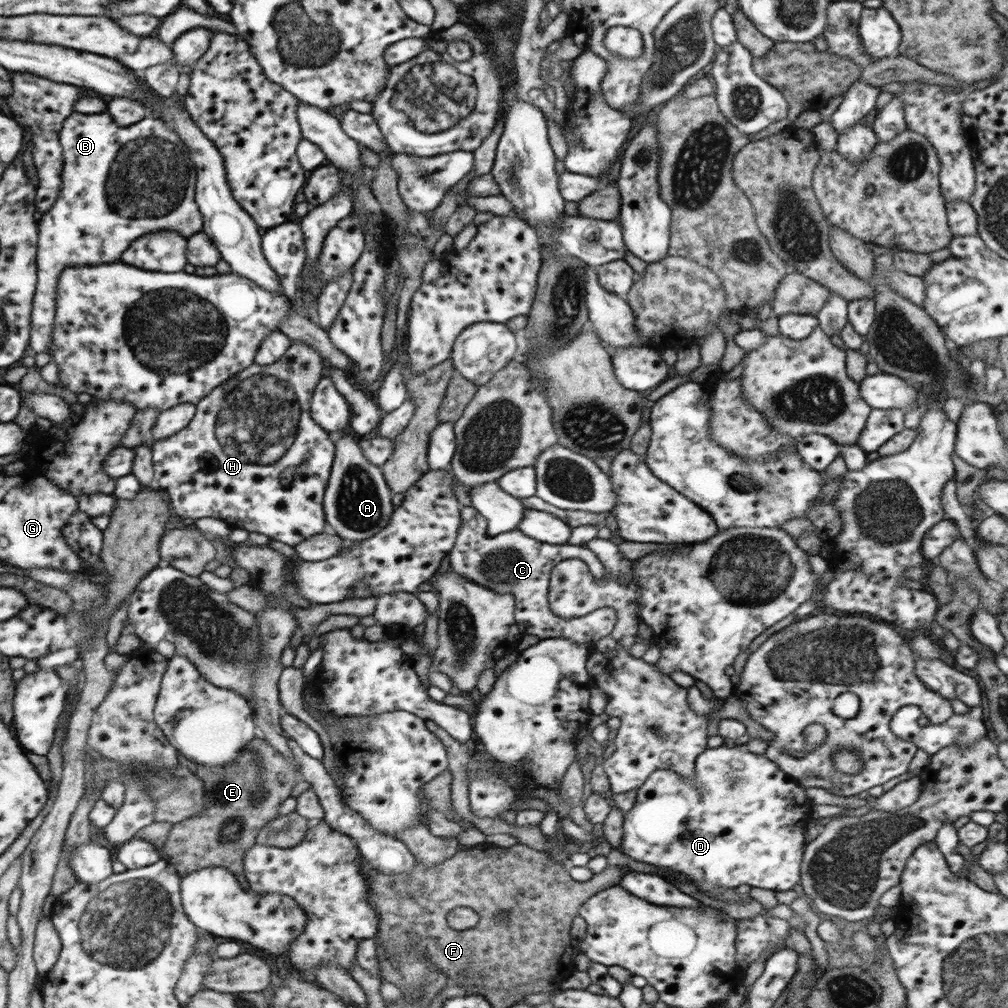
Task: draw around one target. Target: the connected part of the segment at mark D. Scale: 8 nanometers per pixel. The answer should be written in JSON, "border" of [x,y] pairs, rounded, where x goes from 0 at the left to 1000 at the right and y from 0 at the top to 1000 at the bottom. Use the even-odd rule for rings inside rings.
{"border":[[[719,738],[715,741],[700,742],[689,752],[688,771],[675,771],[671,766],[665,764],[651,764],[647,766],[641,776],[632,784],[632,791],[629,800],[618,809],[618,835],[616,841],[617,846],[633,853],[633,855],[641,855],[651,860],[661,860],[679,867],[685,875],[688,875],[690,879],[694,879],[696,885],[700,889],[710,891],[713,883],[718,881],[729,882],[734,878],[752,879],[752,881],[760,881],[767,885],[778,885],[778,883],[786,883],[793,881],[793,875],[796,865],[796,852],[798,839],[798,817],[804,813],[807,801],[799,787],[798,782],[789,774],[786,774],[782,768],[778,767],[770,757],[766,756],[760,748],[748,748],[742,745],[738,740],[723,742]]]}

